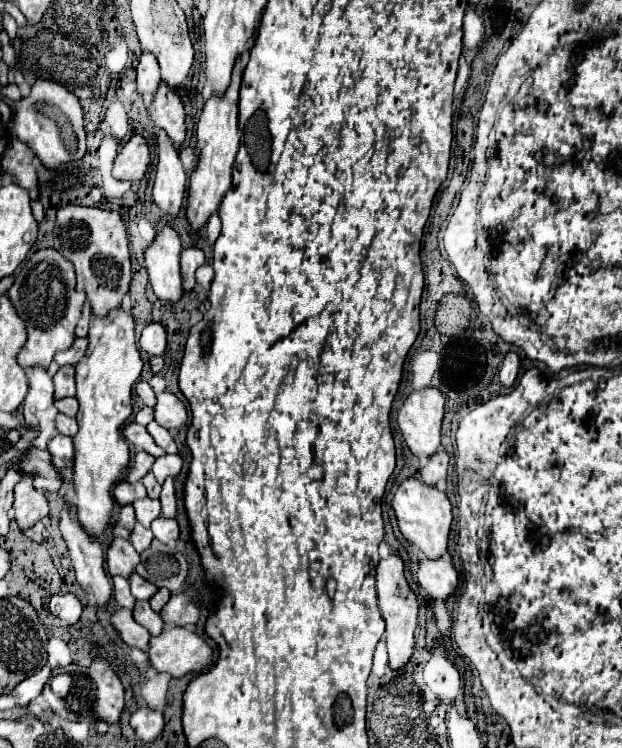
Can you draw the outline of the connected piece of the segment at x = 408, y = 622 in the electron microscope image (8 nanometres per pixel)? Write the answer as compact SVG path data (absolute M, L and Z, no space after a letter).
M391 552L377 564L377 596L379 596L379 610L383 614L383 620L387 622L385 638L387 638L389 666L397 670L405 666L413 654L413 636L417 626L417 598L405 578L405 562L397 552Z

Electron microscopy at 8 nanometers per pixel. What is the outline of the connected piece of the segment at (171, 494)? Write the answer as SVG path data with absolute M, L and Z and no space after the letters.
M173 478L165 480L159 500L161 500L161 506L163 506L163 516L165 518L175 518L175 514L177 514L177 490L175 490L175 480Z

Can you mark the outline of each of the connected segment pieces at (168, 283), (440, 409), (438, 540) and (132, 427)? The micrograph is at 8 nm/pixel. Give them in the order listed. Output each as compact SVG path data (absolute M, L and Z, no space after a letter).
M165 226L155 242L145 250L145 268L157 298L165 302L179 302L183 298L181 278L181 242L171 226Z
M437 388L411 392L399 410L399 430L417 458L433 456L441 446L445 398Z
M415 478L401 482L393 496L393 512L397 516L401 534L411 540L411 544L421 552L427 560L439 560L447 554L449 530L451 530L451 502L445 492L439 492L433 486L427 486Z
M129 422L125 428L123 428L123 436L127 438L127 442L131 444L131 446L135 446L137 450L145 450L147 454L151 454L151 456L155 456L155 458L159 458L159 456L163 456L163 448L159 448L155 442L153 442L153 438L149 436L149 432L143 428L143 426L139 426L137 422Z

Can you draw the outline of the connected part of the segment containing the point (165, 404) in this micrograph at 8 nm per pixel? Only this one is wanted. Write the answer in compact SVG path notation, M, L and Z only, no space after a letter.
M171 392L159 394L157 406L155 406L155 422L167 430L179 430L187 426L189 416L187 416L185 404Z

